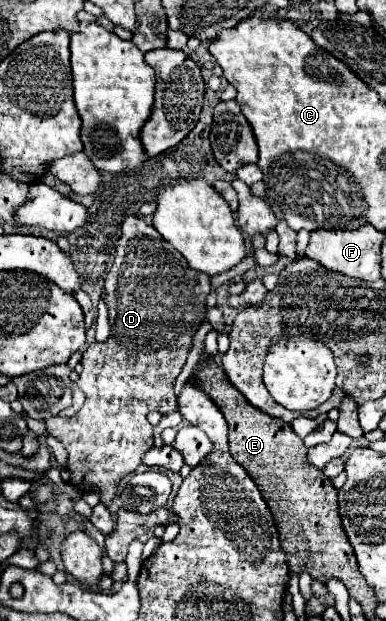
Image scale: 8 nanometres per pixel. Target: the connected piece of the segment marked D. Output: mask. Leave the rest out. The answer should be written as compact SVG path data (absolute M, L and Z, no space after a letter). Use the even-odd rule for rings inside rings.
M128 217L122 223L122 237L118 239L114 265L102 295L108 305L110 335L104 343L92 343L82 355L84 371L76 383L86 401L74 417L56 415L46 419L48 433L68 451L70 483L82 493L98 493L100 503L106 507L110 507L120 481L128 473L134 473L142 463L142 455L154 447L154 427L148 423L146 415L150 411L162 415L176 411L176 395L172 387L186 363L192 337L206 317L206 297L210 291L210 277L190 269L186 259L152 225L146 225L140 217Z

